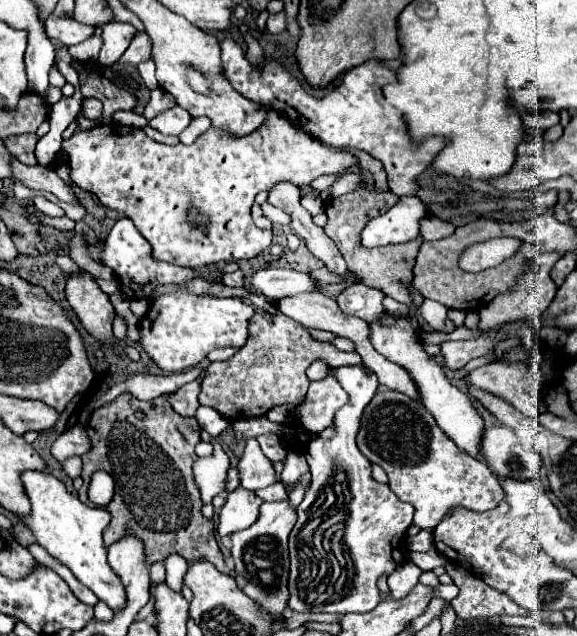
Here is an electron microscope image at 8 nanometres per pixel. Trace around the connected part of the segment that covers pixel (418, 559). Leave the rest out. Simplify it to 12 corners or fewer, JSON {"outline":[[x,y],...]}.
{"outline":[[436,548],[411,552],[411,561],[420,570],[434,570],[446,564]]}

